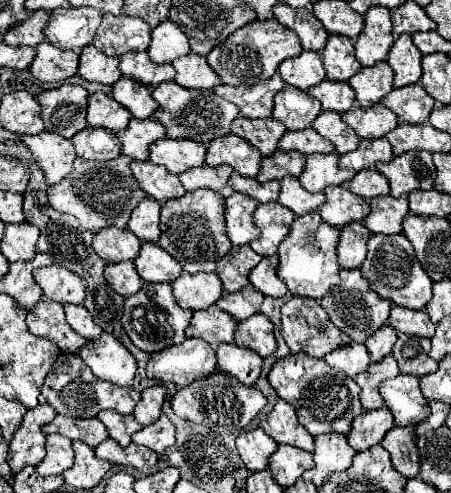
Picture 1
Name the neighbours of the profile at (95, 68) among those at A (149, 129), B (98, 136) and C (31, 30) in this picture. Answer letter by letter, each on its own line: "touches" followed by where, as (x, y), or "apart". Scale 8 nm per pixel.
A: apart
B: apart
C: apart

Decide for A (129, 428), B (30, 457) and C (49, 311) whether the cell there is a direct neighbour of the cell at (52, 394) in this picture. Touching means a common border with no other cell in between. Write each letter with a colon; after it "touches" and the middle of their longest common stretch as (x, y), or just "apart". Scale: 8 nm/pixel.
A: touches (114, 411)
B: touches (52, 407)
C: touches (69, 353)

